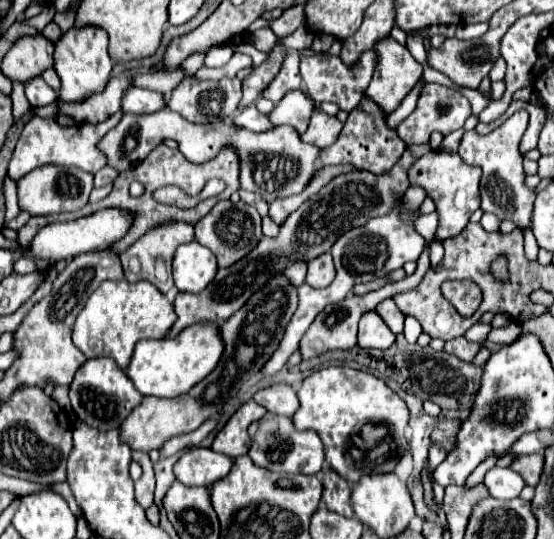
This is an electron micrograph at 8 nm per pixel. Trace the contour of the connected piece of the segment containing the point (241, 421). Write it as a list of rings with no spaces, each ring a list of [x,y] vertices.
[[[246,401],[232,417],[230,421],[224,425],[224,429],[216,435],[212,449],[218,453],[224,453],[232,459],[246,455],[248,453],[248,445],[250,445],[250,437],[248,437],[248,425],[260,417],[266,415],[266,409],[260,407],[254,401]]]

